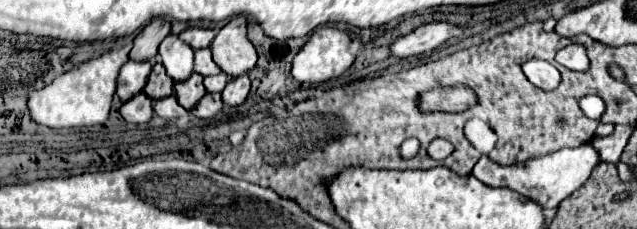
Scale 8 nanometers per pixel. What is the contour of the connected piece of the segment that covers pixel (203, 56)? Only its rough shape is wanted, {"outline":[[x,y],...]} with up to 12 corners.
{"outline":[[195,50],[195,72],[219,74],[211,50]]}

